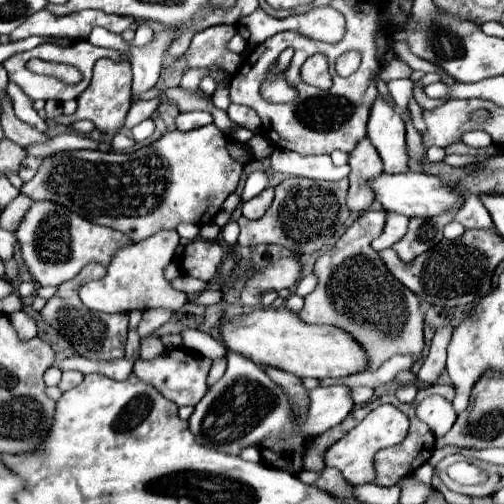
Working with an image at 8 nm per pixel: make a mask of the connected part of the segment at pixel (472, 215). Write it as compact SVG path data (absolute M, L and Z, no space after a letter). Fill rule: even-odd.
M469 197L465 201L465 205L457 211L455 221L463 223L467 229L495 229L489 211L485 209L485 205L479 201L479 197Z

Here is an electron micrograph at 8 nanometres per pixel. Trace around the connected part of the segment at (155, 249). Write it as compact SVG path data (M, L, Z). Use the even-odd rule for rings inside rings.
M159 231L139 243L129 243L121 247L111 257L107 275L101 281L91 281L89 285L81 287L79 297L83 305L101 313L131 313L149 309L177 311L181 305L185 305L187 295L175 291L163 277L163 269L173 259L177 245L179 245L177 231Z

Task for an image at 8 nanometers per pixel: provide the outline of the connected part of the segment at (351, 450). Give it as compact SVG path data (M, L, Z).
M381 405L373 409L351 433L339 439L325 451L325 465L335 467L343 473L345 479L351 479L353 485L363 485L373 481L373 455L389 445L397 445L405 437L405 421L407 417L393 405Z

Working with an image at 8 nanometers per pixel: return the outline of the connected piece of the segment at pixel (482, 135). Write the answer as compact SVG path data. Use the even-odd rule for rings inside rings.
M480 130L467 131L467 133L463 133L461 141L463 141L465 145L471 145L471 147L485 147L485 145L492 144L492 139L489 134Z

